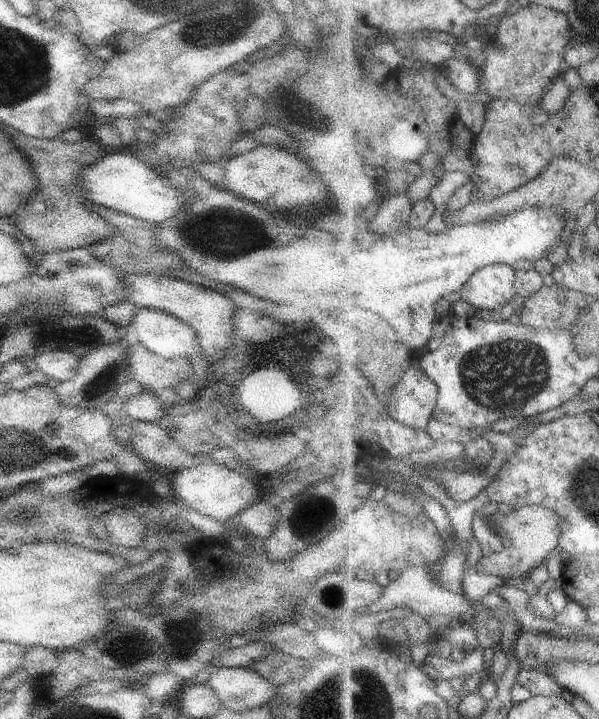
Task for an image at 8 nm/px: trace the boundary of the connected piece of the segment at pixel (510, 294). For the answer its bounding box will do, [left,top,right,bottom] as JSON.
[460,263,518,314]

